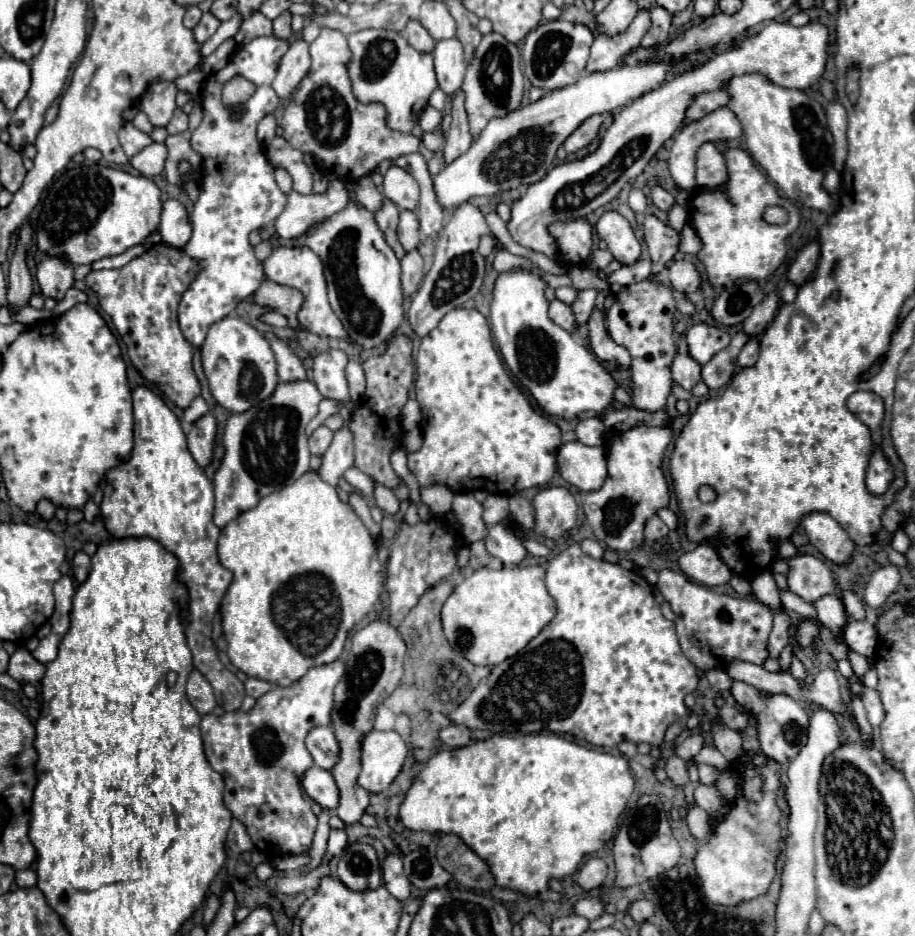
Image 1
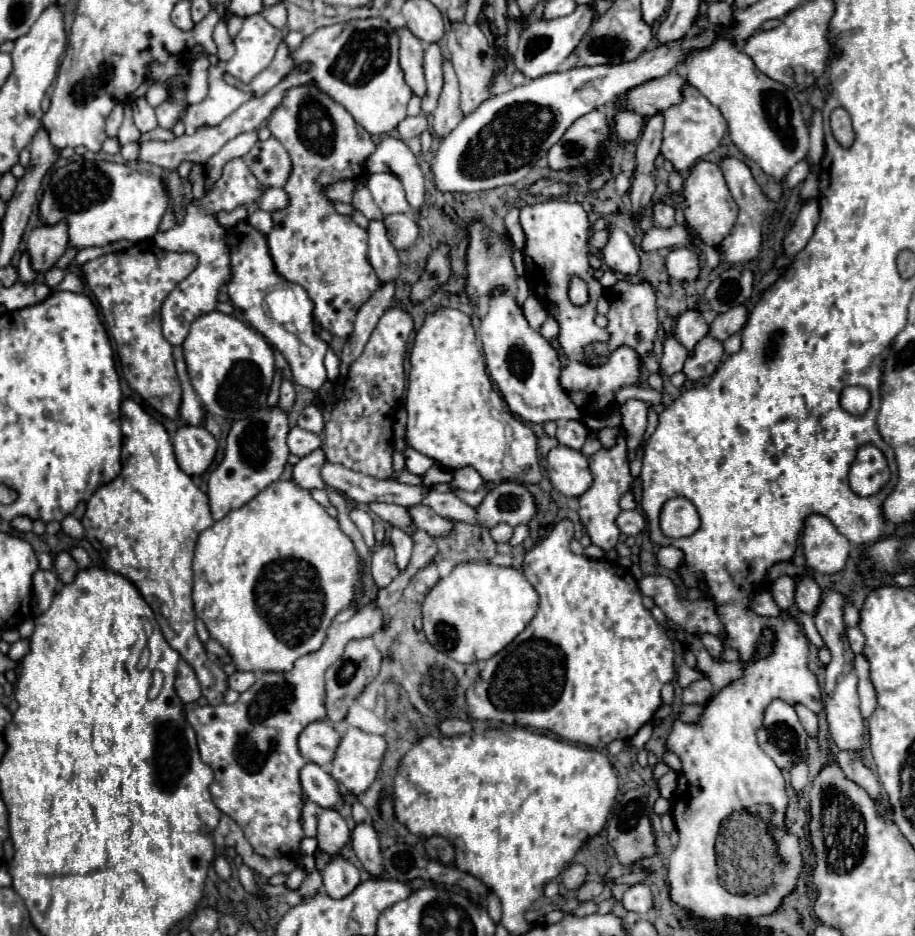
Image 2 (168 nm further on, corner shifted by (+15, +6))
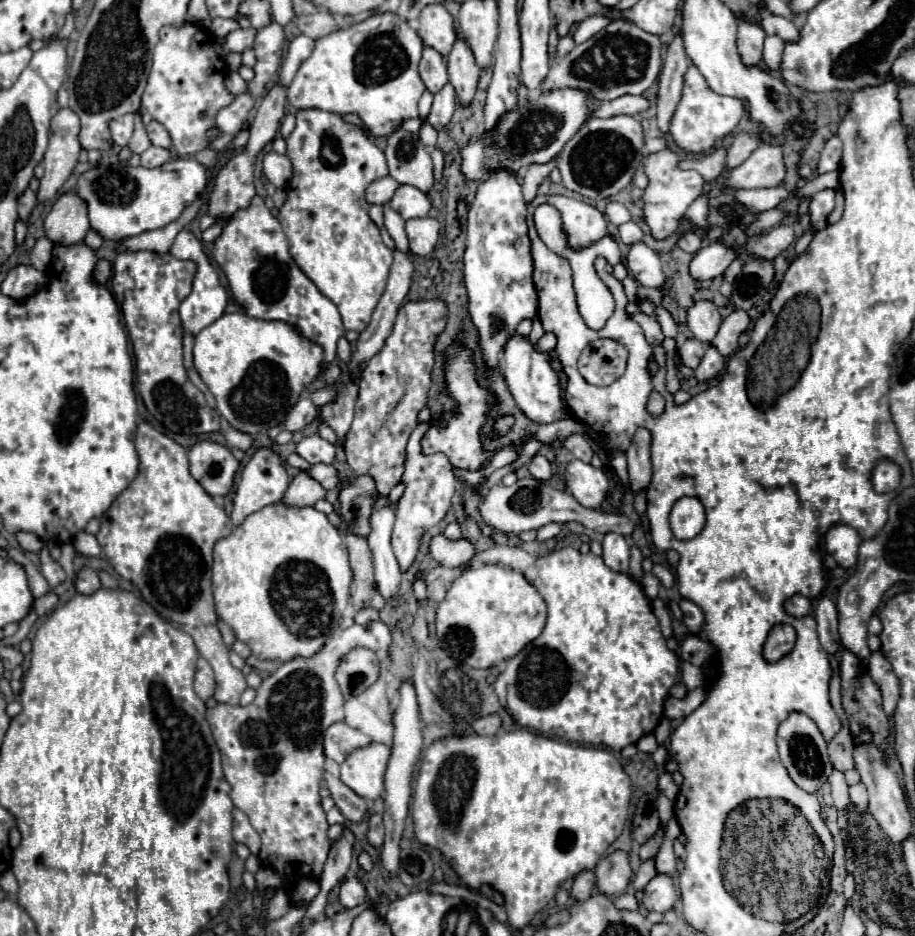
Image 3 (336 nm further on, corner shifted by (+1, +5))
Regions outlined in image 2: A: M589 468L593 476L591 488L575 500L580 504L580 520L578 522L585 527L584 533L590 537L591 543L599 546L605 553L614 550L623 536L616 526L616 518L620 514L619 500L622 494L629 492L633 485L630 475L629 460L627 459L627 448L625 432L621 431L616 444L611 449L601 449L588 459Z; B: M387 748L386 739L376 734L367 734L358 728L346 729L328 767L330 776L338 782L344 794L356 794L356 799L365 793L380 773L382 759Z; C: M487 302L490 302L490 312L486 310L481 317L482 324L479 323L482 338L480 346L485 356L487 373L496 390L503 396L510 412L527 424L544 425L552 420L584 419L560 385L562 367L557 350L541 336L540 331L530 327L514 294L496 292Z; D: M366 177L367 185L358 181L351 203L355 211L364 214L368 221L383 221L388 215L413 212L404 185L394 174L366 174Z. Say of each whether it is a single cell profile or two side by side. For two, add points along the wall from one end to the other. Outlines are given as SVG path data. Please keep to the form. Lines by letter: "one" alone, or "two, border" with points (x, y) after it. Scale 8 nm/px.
A: one
B: one
C: one
D: two, border (367, 185), (367, 190), (384, 217)

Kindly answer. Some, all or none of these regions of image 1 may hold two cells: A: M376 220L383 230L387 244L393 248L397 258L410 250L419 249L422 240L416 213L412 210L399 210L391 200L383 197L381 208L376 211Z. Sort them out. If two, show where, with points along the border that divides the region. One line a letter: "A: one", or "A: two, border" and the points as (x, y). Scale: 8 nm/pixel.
A: two, border (400, 211), (395, 232), (400, 245), (406, 251)

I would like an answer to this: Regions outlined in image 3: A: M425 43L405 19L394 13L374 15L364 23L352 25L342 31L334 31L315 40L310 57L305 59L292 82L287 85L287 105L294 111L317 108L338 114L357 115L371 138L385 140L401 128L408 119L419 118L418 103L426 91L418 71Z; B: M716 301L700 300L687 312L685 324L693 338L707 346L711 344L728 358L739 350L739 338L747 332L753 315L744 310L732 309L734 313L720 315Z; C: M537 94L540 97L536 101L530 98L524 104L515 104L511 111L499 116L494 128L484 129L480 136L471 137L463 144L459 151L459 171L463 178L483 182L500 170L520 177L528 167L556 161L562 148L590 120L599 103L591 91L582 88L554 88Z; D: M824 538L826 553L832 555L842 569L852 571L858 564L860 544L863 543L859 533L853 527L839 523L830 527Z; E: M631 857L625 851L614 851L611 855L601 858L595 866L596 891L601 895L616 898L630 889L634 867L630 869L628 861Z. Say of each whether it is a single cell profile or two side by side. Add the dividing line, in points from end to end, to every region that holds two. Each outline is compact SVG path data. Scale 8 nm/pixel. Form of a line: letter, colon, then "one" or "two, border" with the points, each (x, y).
A: one
B: two, border (724, 315), (717, 332), (709, 341), (710, 343)
C: one
D: one
E: one

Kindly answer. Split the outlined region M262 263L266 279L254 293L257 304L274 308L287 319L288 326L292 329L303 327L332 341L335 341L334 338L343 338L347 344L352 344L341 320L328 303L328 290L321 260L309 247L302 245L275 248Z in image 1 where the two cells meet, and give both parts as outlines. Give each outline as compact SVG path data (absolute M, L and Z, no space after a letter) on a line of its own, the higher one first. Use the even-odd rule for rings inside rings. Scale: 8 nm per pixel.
M302 245L275 248L262 263L266 279L272 280L276 284L296 288L303 294L304 300L299 313L297 313L299 328L303 327L318 336L328 337L332 341L335 341L334 338L343 338L347 344L352 344L343 324L341 324L341 320L339 320L328 303L328 290L321 260L309 247Z
M264 279L254 293L254 297L257 304L274 308L284 316L290 328L299 328L297 313L299 313L304 300L303 294L299 290Z

